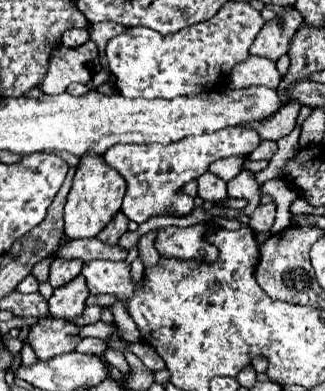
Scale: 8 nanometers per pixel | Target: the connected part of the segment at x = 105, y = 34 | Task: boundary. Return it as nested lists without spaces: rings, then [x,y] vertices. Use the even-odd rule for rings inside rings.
[[[99,22],[99,24],[91,24],[89,32],[91,32],[91,40],[99,46],[99,62],[103,67],[108,66],[108,60],[105,54],[107,40],[111,40],[113,36],[125,32],[127,28],[123,24],[117,22]]]

